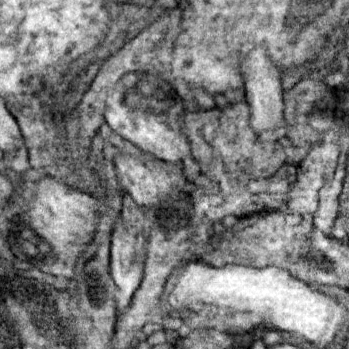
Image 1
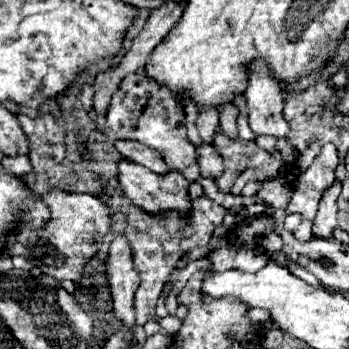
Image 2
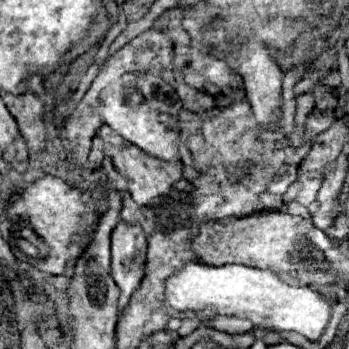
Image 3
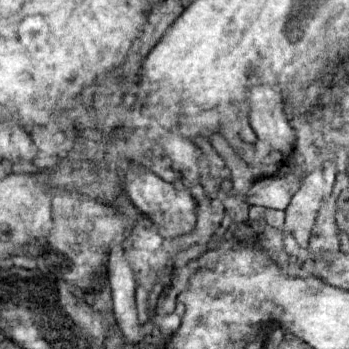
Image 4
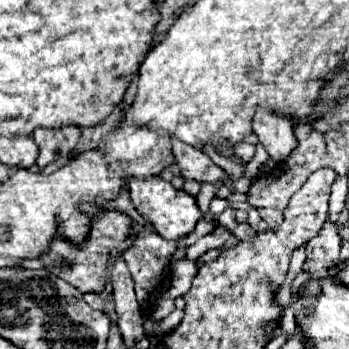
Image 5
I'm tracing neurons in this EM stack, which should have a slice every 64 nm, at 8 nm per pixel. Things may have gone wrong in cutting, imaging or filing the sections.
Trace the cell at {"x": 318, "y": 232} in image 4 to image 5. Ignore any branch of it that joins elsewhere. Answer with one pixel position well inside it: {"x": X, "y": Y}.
{"x": 323, "y": 252}

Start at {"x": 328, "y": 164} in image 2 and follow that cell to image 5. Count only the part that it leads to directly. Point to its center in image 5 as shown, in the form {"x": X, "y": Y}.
{"x": 230, "y": 317}

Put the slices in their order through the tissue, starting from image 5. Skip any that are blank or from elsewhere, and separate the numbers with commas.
5, 4, 2, 1, 3

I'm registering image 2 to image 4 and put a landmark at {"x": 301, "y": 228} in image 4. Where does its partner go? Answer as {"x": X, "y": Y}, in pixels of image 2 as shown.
{"x": 301, "y": 228}

